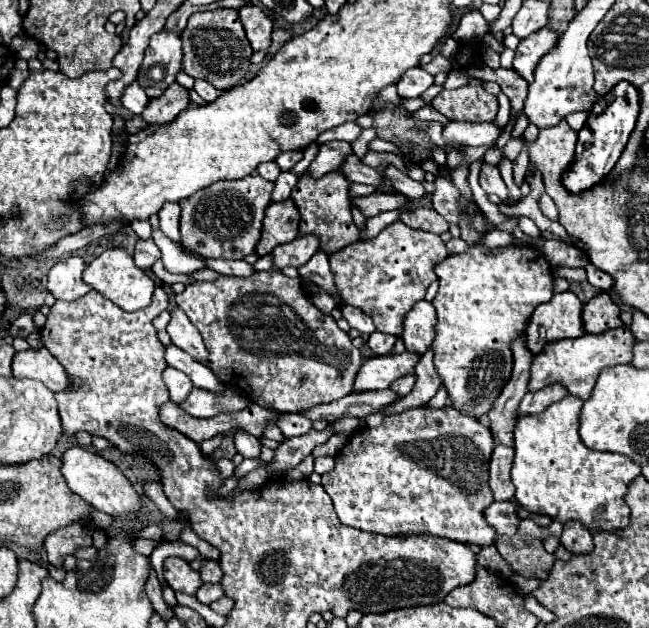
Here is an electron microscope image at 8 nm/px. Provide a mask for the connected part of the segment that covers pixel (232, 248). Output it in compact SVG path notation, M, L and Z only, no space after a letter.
M252 174L242 180L218 180L208 188L194 192L190 198L180 200L182 244L204 258L240 260L252 254L260 240L264 210L272 202L272 190L274 182Z

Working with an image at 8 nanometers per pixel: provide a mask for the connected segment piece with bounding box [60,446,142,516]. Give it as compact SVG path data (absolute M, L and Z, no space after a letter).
M72 446L62 454L62 476L68 484L68 488L72 492L76 492L82 500L86 500L92 508L102 510L110 516L120 516L120 514L128 514L128 516L136 516L140 512L140 496L134 492L132 484L124 478L124 474L108 460L104 460L102 456L84 450L80 446Z

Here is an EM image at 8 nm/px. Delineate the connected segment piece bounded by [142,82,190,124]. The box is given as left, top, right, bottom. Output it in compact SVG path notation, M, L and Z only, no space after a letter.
M172 84L158 100L150 100L142 118L148 124L170 124L190 104L190 94L180 84Z

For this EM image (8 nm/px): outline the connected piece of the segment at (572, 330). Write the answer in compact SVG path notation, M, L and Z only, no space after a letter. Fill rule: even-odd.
M562 292L556 294L550 302L540 304L534 314L532 320L526 328L526 348L532 354L540 354L544 350L544 344L550 342L558 342L562 338L578 338L584 334L582 328L582 302L578 300L576 294L572 292ZM544 328L546 336L544 340L540 340L540 330Z

